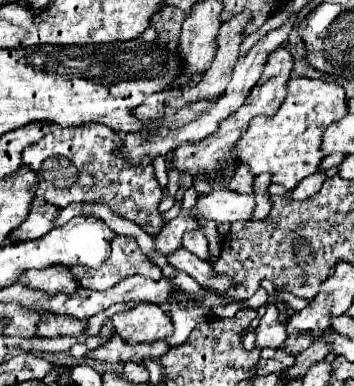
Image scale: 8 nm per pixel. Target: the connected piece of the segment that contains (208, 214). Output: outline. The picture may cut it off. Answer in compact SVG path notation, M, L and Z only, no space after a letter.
M216 190L208 196L200 196L196 200L196 206L192 208L192 214L196 218L214 220L216 224L232 224L236 220L252 220L256 202L254 194L238 194L232 190Z

